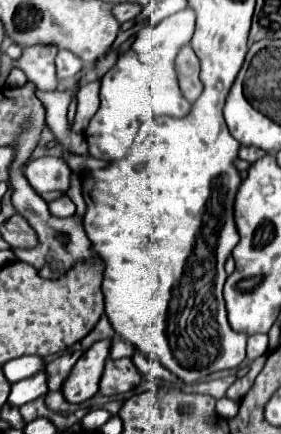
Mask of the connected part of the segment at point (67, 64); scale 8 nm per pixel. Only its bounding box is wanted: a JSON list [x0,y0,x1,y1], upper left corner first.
[55,50,83,80]

